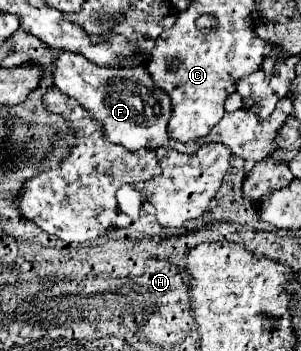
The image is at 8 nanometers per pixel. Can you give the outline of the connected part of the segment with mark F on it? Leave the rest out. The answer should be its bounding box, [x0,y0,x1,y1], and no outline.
[50,51,200,153]

